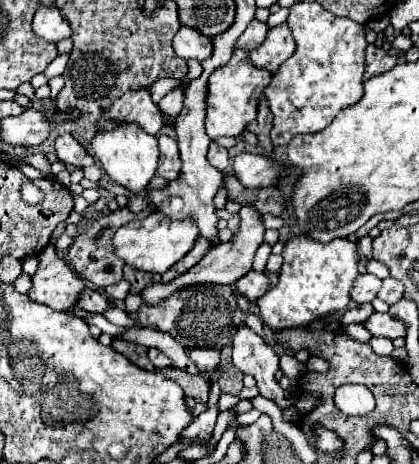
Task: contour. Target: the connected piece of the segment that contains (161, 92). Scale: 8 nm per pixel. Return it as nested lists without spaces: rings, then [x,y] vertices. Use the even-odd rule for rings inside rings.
[[[160,78],[158,82],[152,84],[152,98],[154,98],[154,102],[158,104],[168,92],[172,92],[178,86],[180,86],[180,80],[176,80],[176,78]]]

